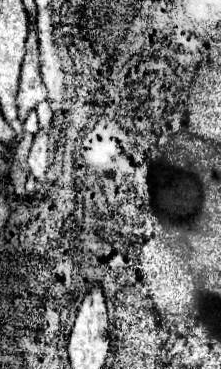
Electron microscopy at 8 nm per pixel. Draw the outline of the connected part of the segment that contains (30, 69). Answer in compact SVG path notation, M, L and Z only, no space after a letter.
M29 26L29 38L27 38L27 54L21 68L21 80L19 80L19 94L17 94L17 106L19 106L19 120L25 120L31 110L37 108L39 102L47 98L45 84L41 82L39 74L39 52L37 52L37 30Z

